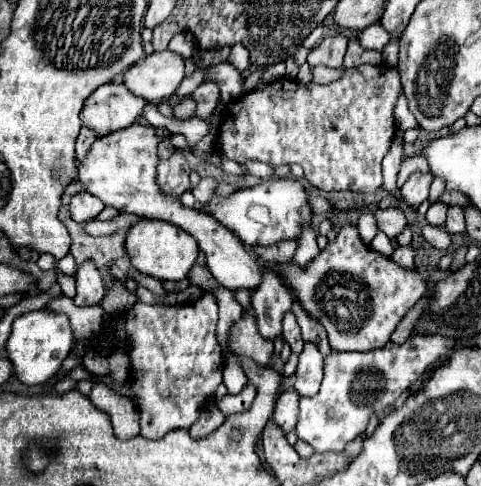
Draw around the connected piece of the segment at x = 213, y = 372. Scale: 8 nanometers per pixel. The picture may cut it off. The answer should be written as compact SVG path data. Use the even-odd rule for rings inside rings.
M212 293L200 299L178 305L146 305L136 303L126 317L130 333L128 347L132 359L130 385L142 399L140 431L170 433L172 429L188 429L200 415L206 399L222 383L224 359L216 339L218 303Z

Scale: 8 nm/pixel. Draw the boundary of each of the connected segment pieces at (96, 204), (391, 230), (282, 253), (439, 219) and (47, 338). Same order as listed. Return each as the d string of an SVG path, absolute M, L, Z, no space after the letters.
M86 191L76 193L70 201L70 217L78 223L96 219L102 209L104 209L102 201L98 201L98 197L90 197L90 193L86 193Z
M394 207L394 209L376 209L374 211L374 217L376 217L378 229L384 231L390 239L392 237L398 237L400 231L406 227L404 213L398 207Z
M280 241L276 245L270 246L255 246L259 258L269 263L284 263L288 259L294 257L294 249L296 249L296 241Z
M440 201L432 203L430 209L428 209L428 213L426 213L428 223L430 225L444 225L444 221L446 221L446 209L448 209L448 205L444 205Z
M50 309L30 311L20 315L12 325L12 333L8 339L8 359L14 365L16 377L24 385L40 385L58 373L62 361L72 349L72 343L74 331L70 327L70 319L66 317L66 313L56 313Z

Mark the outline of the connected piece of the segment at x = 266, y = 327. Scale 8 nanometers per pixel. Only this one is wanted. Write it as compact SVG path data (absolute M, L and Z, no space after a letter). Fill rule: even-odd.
M264 271L262 287L252 291L252 307L262 337L274 341L282 337L282 317L290 311L294 299L274 271Z

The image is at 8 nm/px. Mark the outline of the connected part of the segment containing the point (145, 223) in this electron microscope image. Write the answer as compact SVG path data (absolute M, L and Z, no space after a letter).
M142 219L128 229L126 253L130 255L132 265L140 273L156 277L160 281L180 281L180 279L188 277L200 251L198 251L196 239L190 233L186 233L184 229L180 229L178 225L172 225L168 221Z

